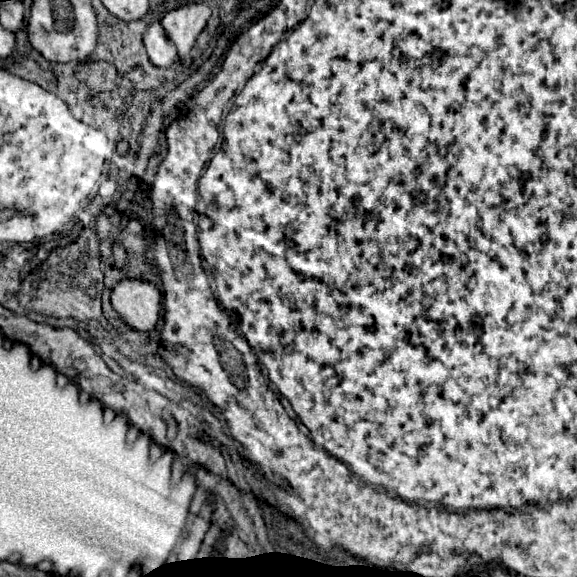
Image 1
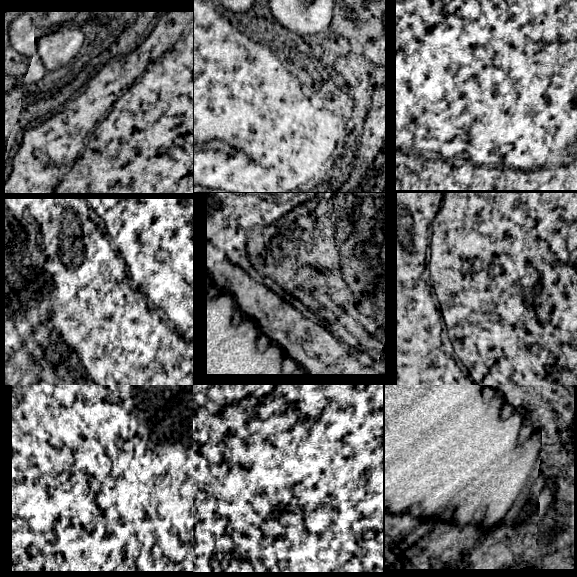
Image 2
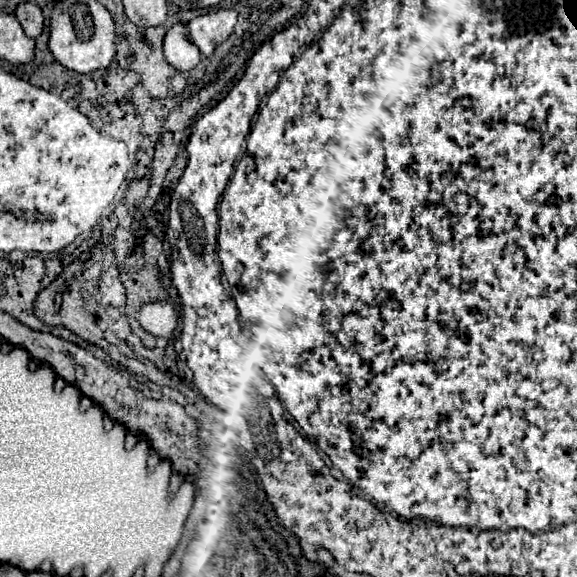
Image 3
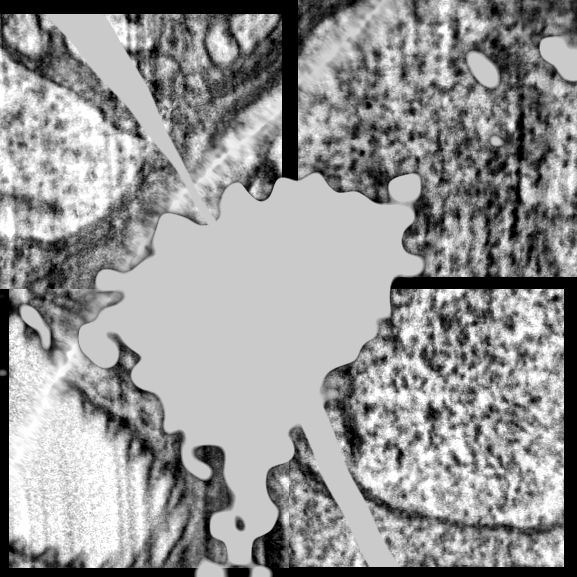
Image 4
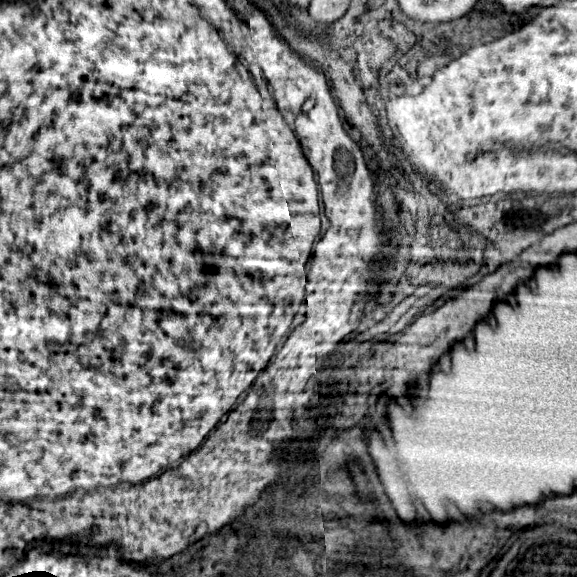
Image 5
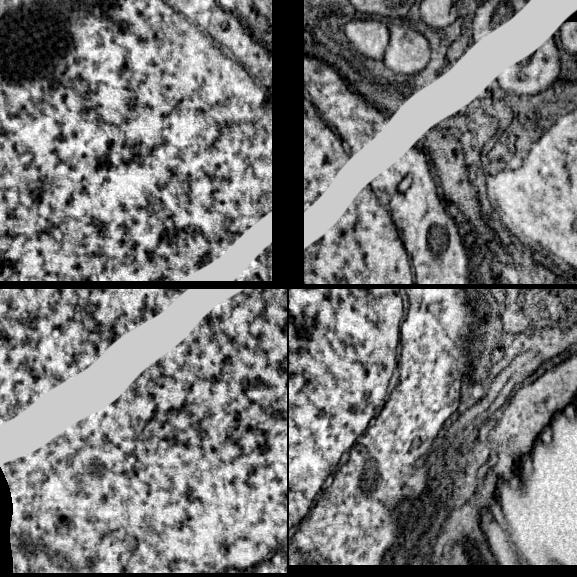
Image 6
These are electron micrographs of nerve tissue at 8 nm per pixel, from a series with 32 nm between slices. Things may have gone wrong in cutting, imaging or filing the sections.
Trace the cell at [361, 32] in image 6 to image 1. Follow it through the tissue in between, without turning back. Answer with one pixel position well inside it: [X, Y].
[181, 27]

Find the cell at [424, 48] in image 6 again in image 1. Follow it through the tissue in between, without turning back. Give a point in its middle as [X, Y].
[162, 54]

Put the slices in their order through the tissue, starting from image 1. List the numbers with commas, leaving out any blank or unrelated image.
1, 4, 3, 2, 5, 6

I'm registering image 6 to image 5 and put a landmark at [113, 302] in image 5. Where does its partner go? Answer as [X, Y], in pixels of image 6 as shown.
[199, 378]

